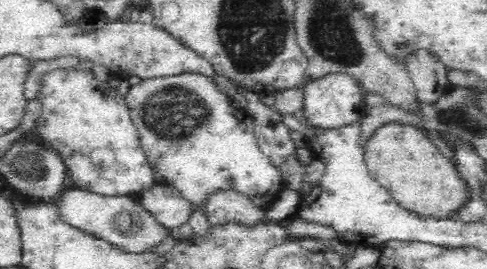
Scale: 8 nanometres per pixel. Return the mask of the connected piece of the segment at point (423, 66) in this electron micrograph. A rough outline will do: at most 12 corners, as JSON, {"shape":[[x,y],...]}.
{"shape":[[427,51],[406,70],[423,104],[451,86],[449,70]]}

